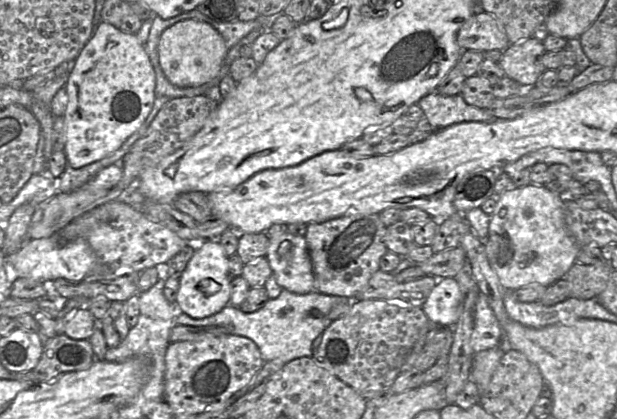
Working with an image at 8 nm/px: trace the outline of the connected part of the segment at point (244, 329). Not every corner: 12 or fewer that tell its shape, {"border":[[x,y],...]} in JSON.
{"border":[[283,289],[261,309],[231,304],[176,325],[251,339],[264,364],[312,357],[332,308],[356,298]]}

